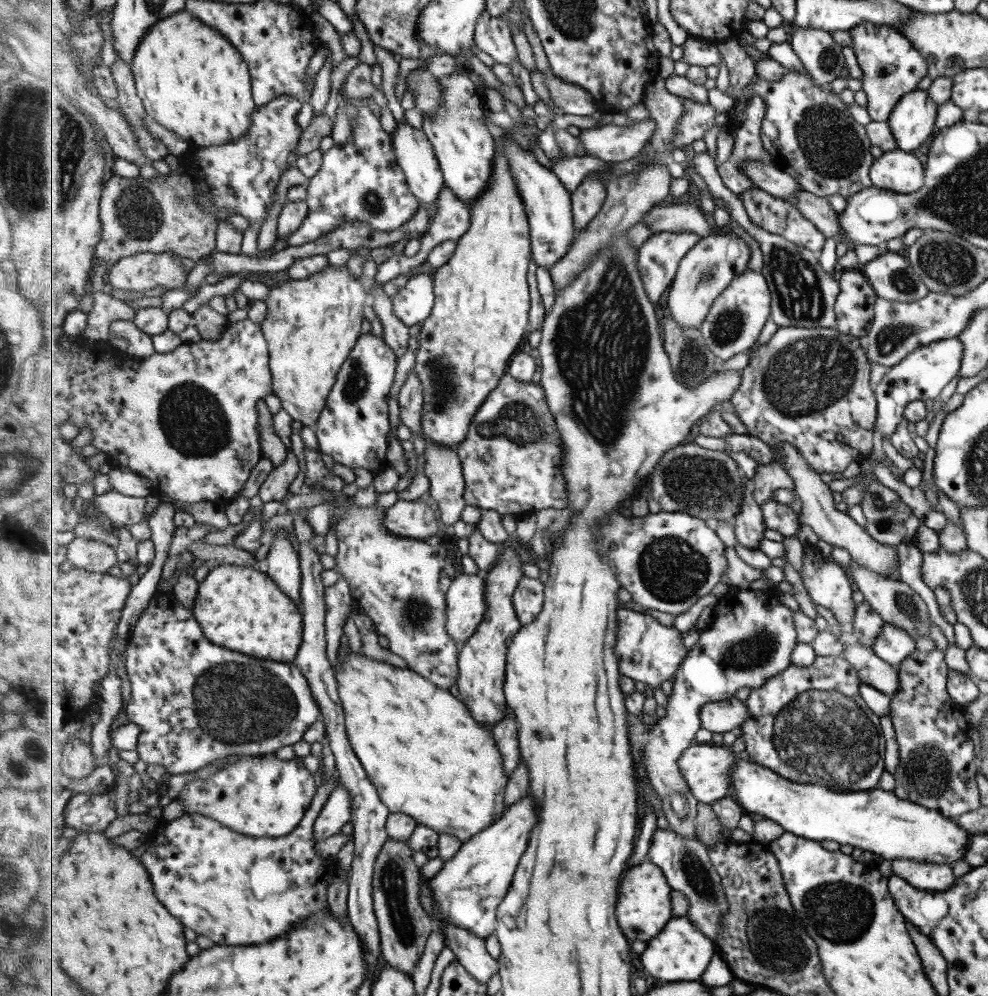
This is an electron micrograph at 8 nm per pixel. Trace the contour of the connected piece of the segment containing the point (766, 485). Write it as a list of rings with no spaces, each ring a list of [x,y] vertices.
[[[779,461],[759,464],[757,476],[753,476],[751,481],[753,483],[753,498],[759,506],[773,500],[775,490],[796,490],[795,481]]]

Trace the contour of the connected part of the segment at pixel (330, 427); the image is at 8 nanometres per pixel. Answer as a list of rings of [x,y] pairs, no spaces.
[[[372,331],[361,335],[357,341],[356,348],[352,350],[351,356],[345,361],[340,370],[337,382],[328,396],[328,402],[321,413],[320,420],[315,427],[320,453],[329,455],[333,460],[352,470],[367,469],[373,473],[381,474],[387,469],[387,452],[389,452],[389,392],[395,380],[395,370],[399,364],[396,351],[389,346],[388,342],[380,335]]]

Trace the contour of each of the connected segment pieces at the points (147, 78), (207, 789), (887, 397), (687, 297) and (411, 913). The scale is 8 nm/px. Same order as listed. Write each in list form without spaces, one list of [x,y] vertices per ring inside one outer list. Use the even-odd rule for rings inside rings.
[[[183,10],[154,25],[141,41],[132,62],[138,96],[147,114],[165,129],[178,134],[194,147],[225,144],[244,137],[252,127],[256,100],[252,94],[252,74],[244,55],[217,28]]]
[[[263,755],[263,756],[245,756],[241,757],[240,761],[233,762],[229,759],[229,763],[226,767],[219,769],[209,778],[203,779],[192,779],[187,781],[184,784],[183,789],[180,791],[178,798],[181,799],[187,807],[189,813],[203,813],[205,816],[210,816],[211,818],[217,819],[219,822],[222,822],[225,826],[228,826],[231,830],[237,831],[241,834],[249,835],[250,837],[255,838],[272,838],[278,839],[279,837],[287,836],[291,834],[299,825],[300,822],[304,820],[304,816],[307,814],[309,808],[312,806],[313,799],[316,797],[320,777],[314,775],[312,771],[305,766],[304,762],[301,762],[300,759],[294,758],[290,760],[279,760],[279,758],[274,757],[274,755]]]
[[[956,337],[946,338],[925,346],[919,345],[919,348],[905,355],[897,364],[888,367],[873,391],[876,400],[873,434],[879,436],[880,440],[889,440],[888,436],[893,434],[897,424],[903,419],[902,412],[908,402],[935,399],[941,388],[951,378],[958,376],[961,355],[962,344]]]
[[[707,236],[703,237],[681,261],[676,279],[670,286],[667,305],[669,311],[685,328],[697,328],[704,324],[712,304],[739,274],[743,274],[751,260],[749,244],[739,236]]]
[[[389,838],[374,866],[374,910],[381,934],[382,959],[397,971],[413,975],[438,924],[429,917],[420,901],[421,868],[413,860],[414,850],[406,841]]]

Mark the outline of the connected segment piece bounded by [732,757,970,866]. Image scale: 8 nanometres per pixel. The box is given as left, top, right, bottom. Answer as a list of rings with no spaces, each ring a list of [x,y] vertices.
[[[739,757],[732,775],[733,790],[746,813],[761,814],[780,823],[787,832],[814,841],[833,840],[840,845],[850,844],[884,859],[908,858],[953,866],[956,860],[962,859],[970,837],[970,833],[960,828],[955,820],[907,799],[899,799],[893,792],[880,788],[843,793],[825,783],[795,782],[769,767]]]

